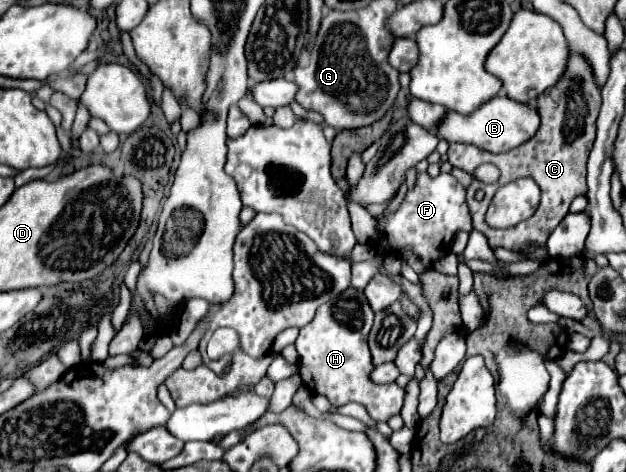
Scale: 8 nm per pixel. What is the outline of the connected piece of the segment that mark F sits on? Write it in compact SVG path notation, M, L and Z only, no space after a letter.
M428 173L418 175L416 187L406 193L400 209L390 217L378 217L380 247L392 249L394 245L408 245L424 261L426 267L432 267L438 259L450 253L452 237L456 231L470 231L472 217L466 205L466 189L448 173L430 177Z

